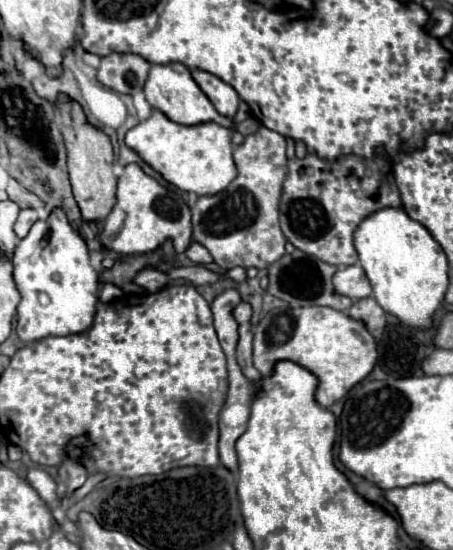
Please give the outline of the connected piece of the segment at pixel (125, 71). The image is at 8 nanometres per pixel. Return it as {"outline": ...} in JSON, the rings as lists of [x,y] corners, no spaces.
{"outline":[[[113,52],[101,58],[97,80],[119,94],[135,94],[143,90],[147,72],[149,72],[149,62],[143,60],[141,56]]]}

